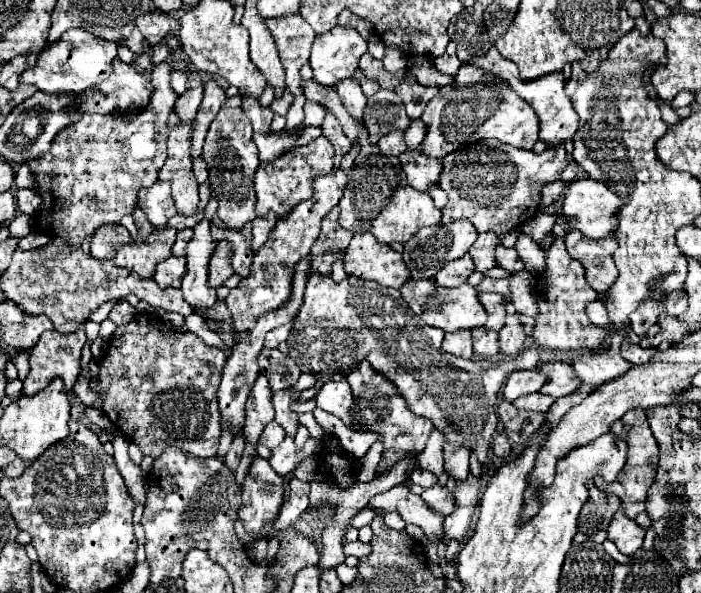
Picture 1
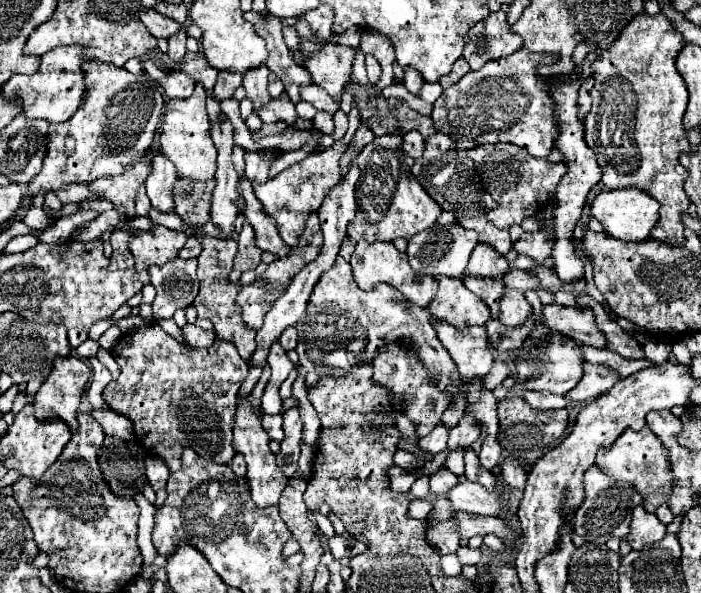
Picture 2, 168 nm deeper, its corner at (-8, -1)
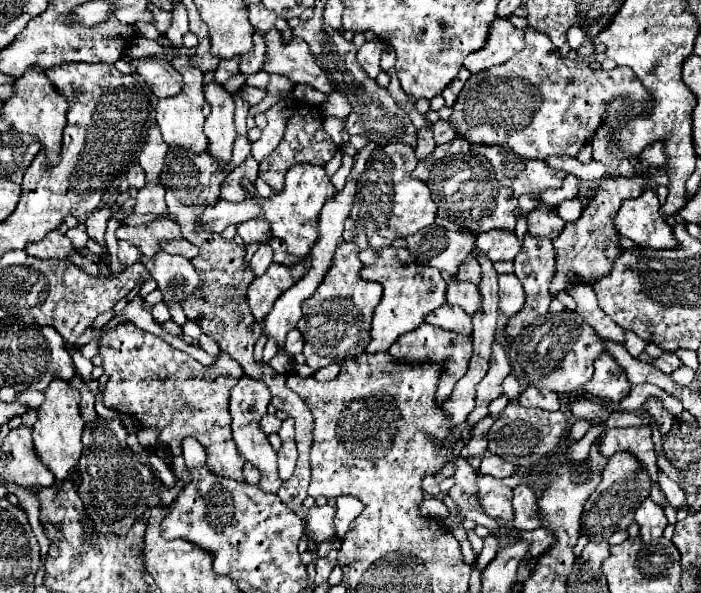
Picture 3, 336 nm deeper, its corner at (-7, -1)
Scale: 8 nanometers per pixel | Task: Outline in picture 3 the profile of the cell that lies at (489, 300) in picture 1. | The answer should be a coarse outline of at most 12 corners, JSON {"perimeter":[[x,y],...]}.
{"perimeter":[[469,254],[457,270],[457,280],[479,284],[481,266]]}

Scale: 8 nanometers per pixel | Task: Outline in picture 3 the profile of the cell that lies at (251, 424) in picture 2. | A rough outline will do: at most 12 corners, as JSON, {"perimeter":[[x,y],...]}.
{"perimeter":[[241,376],[231,392],[231,430],[239,454],[277,492],[277,454],[259,428],[271,392]]}

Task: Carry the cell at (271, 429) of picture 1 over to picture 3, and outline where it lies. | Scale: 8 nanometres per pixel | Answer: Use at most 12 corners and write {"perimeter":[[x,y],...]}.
{"perimeter":[[265,414],[259,424],[267,436],[281,428],[281,420]]}

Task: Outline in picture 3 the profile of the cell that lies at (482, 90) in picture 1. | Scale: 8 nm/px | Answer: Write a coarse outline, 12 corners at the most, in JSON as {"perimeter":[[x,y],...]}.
{"perimeter":[[543,32],[473,74],[451,124],[523,158],[577,156],[631,68],[593,72]]}

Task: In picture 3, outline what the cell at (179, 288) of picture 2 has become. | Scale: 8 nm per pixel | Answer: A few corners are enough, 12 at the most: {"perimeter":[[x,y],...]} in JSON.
{"perimeter":[[141,256],[163,292],[181,302],[197,290],[199,274],[183,256]]}

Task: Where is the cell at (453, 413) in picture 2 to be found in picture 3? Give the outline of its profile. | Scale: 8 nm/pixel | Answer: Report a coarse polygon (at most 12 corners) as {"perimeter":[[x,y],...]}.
{"perimeter":[[443,304],[425,322],[461,334],[473,332],[461,306]]}

